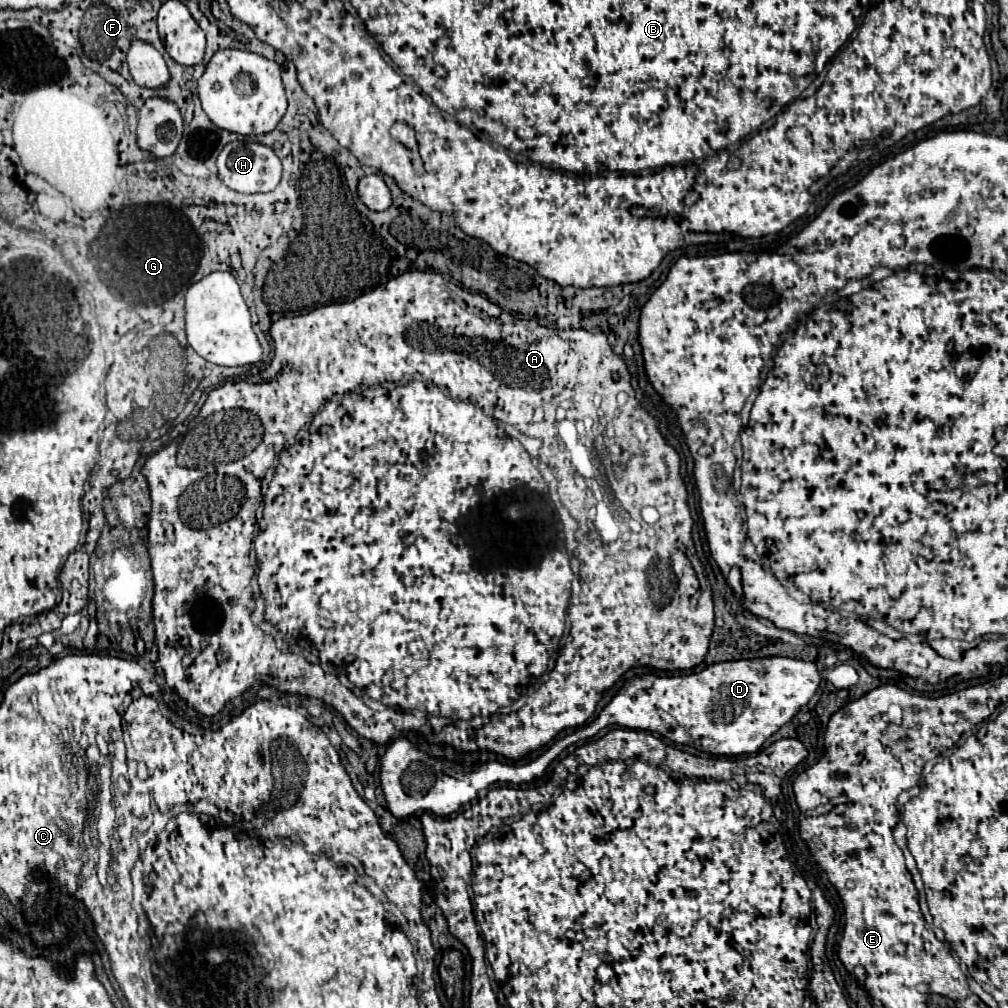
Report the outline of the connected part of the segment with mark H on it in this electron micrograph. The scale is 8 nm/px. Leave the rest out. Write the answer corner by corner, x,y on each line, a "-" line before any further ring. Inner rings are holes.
236,140
224,146
222,154
218,156
218,176
220,180
236,192
242,194
258,194
258,192
270,192
278,186
282,174
282,164
272,148
250,142
250,140

